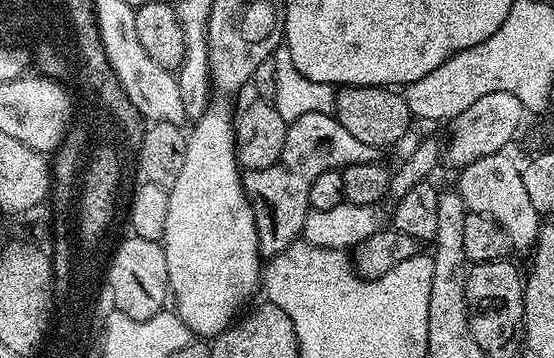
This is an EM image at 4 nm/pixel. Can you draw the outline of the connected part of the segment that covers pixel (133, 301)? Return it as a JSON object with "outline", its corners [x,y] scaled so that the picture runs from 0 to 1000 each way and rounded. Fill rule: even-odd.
{"outline":[[[244,654],[233,656],[233,670],[224,670],[209,693],[202,729],[195,737],[195,816],[202,824],[208,869],[227,877],[244,894],[269,894],[278,877],[298,869],[307,838],[303,799],[303,757],[300,754],[300,709],[296,684],[287,670],[265,670]]]}

